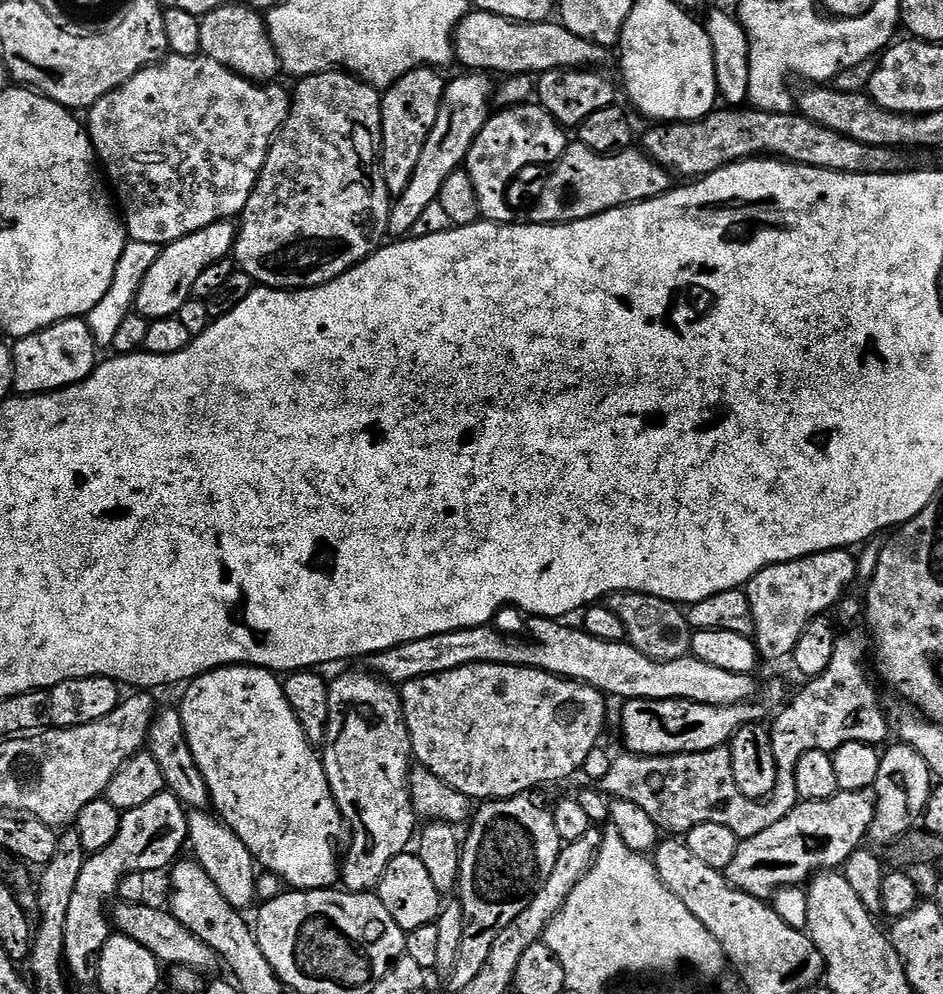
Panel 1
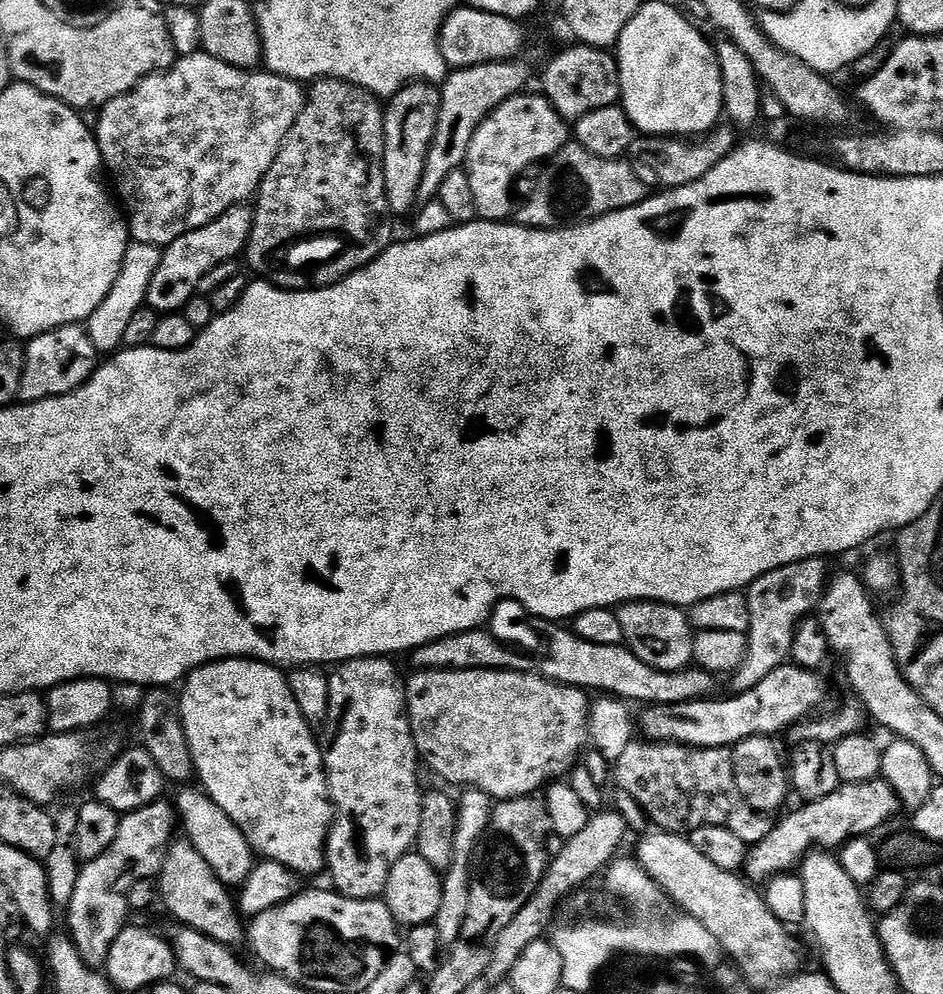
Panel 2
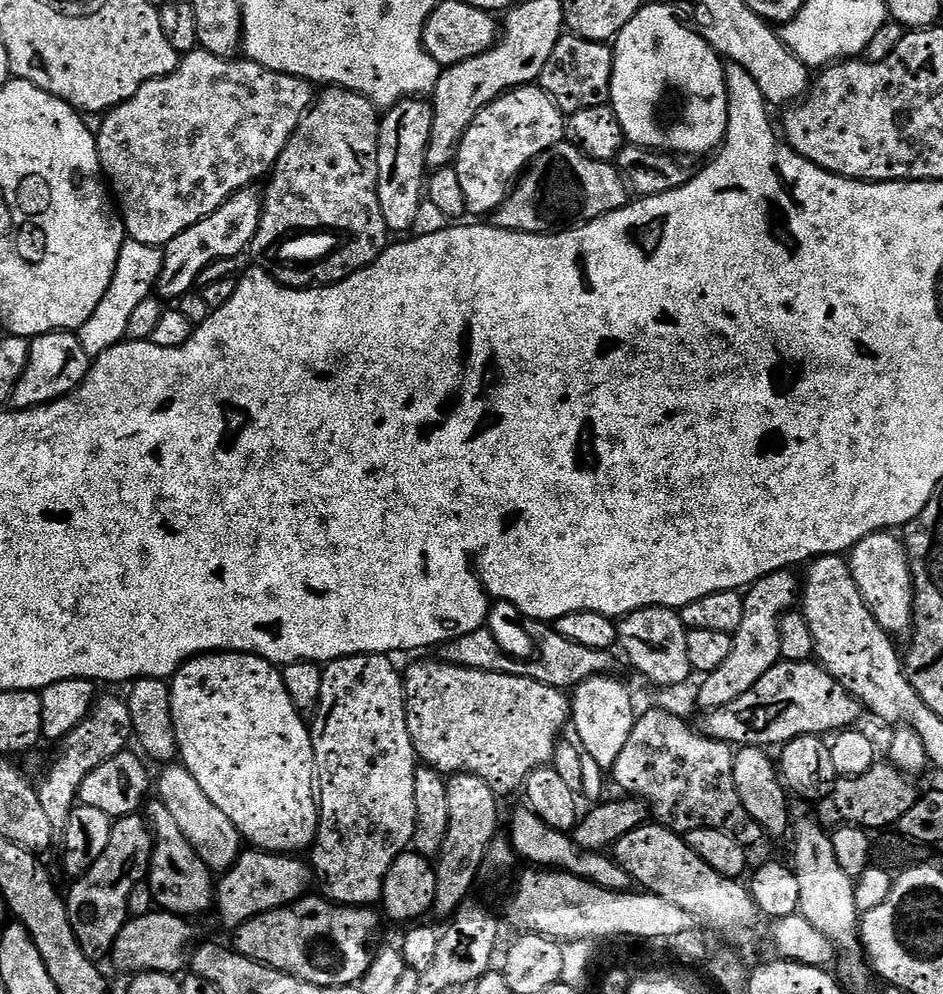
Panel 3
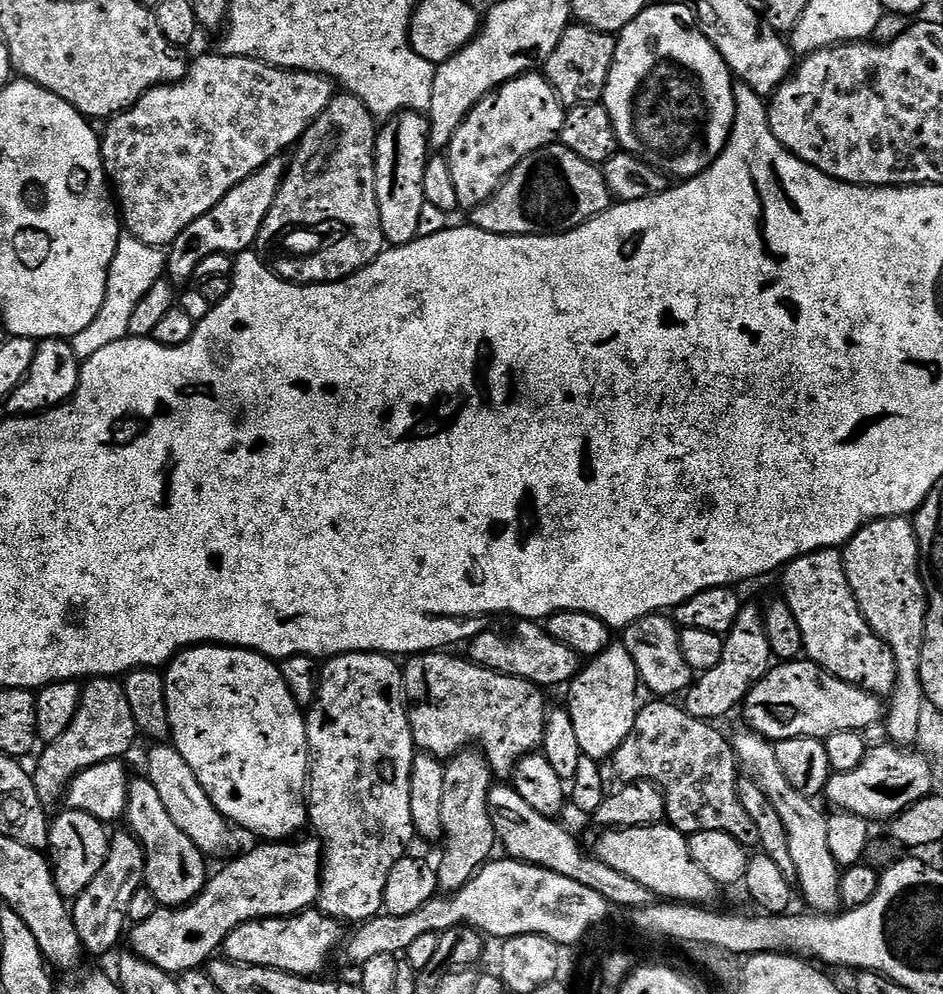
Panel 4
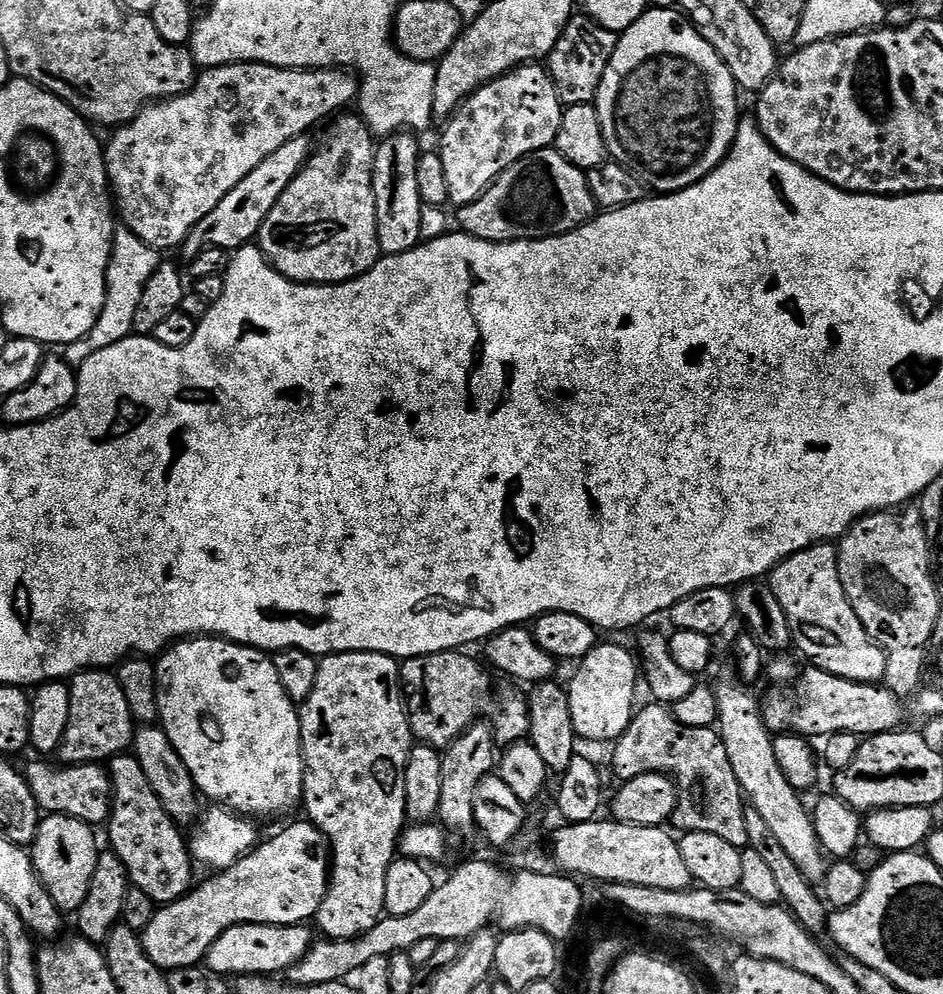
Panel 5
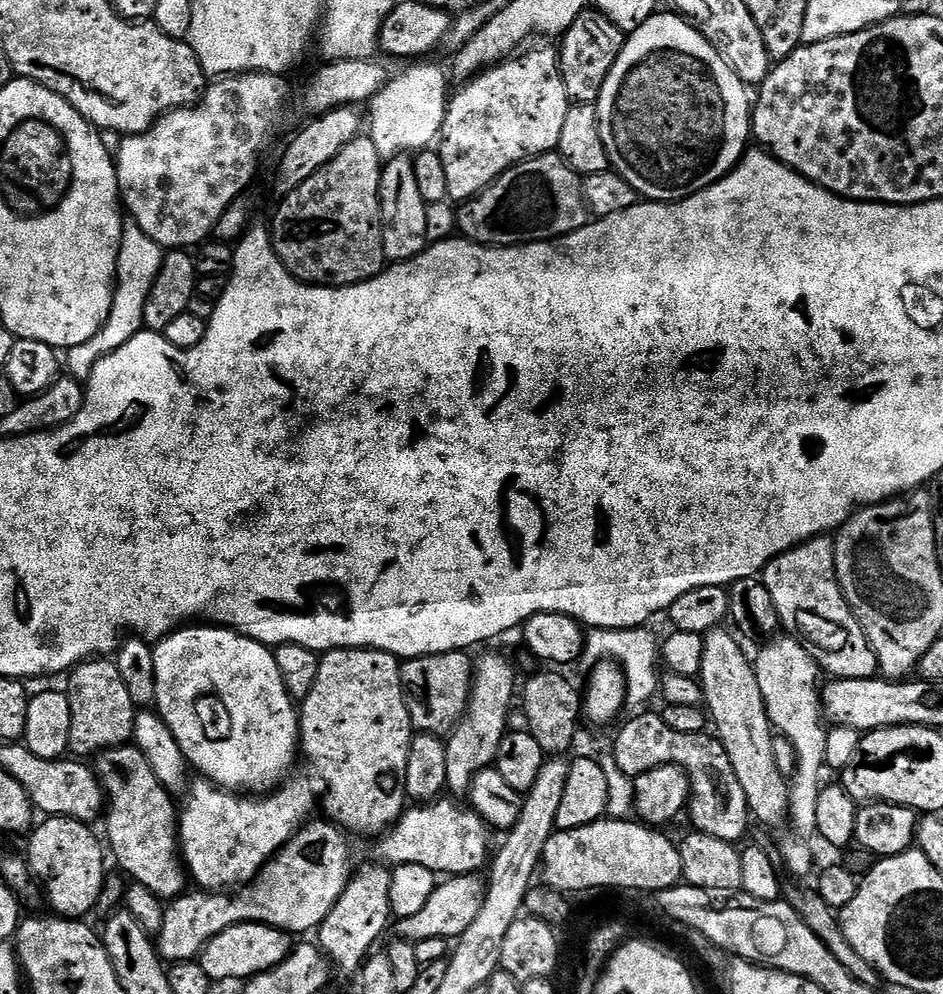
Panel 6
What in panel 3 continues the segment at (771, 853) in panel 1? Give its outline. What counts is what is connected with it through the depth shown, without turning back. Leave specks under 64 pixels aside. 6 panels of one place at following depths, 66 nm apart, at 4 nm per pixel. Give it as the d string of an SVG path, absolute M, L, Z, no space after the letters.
M877 762L866 774L837 779L834 790L824 800L819 801L821 825L863 826L865 829L888 830L899 825L900 819L914 806L918 791L905 773L887 762Z

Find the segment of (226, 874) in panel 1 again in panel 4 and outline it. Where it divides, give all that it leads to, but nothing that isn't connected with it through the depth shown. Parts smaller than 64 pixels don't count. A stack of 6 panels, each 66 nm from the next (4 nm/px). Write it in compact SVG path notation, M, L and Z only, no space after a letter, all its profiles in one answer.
M160 742L149 750L146 778L154 786L154 790L158 790L162 806L166 806L170 818L174 818L174 823L178 825L178 830L182 830L182 834L186 834L186 838L190 838L190 842L194 842L194 846L205 857L220 856L227 850L229 821L216 809L214 802L210 802L194 770L190 770L190 762L186 762L186 758L182 758L182 754L178 754L171 743Z

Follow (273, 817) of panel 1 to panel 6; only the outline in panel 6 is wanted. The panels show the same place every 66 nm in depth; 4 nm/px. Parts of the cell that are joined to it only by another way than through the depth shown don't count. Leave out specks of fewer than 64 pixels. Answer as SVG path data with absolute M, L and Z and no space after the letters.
M181 626L175 632L168 633L163 640L155 641L152 653L154 654L154 678L156 679L155 711L170 726L170 734L174 734L174 742L182 750L189 765L196 768L201 777L212 781L217 788L223 788L237 794L267 794L283 785L286 777L293 771L292 763L298 756L298 741L300 738L300 717L297 705L286 690L286 682L282 682L282 674L278 671L275 651L269 645L259 644L241 632L234 632L230 628L219 626Z

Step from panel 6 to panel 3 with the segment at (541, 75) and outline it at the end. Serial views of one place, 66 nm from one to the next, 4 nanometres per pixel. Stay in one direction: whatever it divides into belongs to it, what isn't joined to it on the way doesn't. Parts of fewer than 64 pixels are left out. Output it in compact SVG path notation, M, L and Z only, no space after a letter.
M539 86L513 88L490 102L474 118L456 151L454 167L466 193L468 212L476 218L491 217L503 206L513 181L537 156L561 143L565 136L565 112Z

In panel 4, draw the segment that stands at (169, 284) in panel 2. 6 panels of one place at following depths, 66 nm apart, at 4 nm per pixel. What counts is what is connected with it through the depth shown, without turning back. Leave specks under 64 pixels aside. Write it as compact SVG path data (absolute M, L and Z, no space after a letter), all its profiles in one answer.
M283 155L270 158L266 166L234 186L230 194L226 194L226 198L214 206L214 210L202 214L198 222L190 222L190 226L186 226L186 230L182 230L182 234L178 234L178 238L167 249L167 279L176 286L187 285L193 279L195 268L204 258L249 251L255 245L262 222L266 222L266 214L270 214L270 206L274 206L274 198L278 198L280 184L287 173L288 160Z

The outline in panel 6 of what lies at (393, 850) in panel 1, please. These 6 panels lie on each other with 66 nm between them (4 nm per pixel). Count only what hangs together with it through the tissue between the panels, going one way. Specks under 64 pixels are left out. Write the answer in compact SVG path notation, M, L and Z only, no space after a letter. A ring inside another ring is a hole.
M338 648L335 652L326 652L320 656L318 666L318 678L314 682L310 694L299 705L298 715L300 717L300 738L299 747L308 755L308 760L312 763L312 768L316 771L315 779L324 783L322 788L322 812L333 824L344 829L345 833L353 834L357 832L360 836L379 837L385 830L391 829L392 825L400 819L406 808L406 758L412 745L414 729L412 719L408 713L408 707L404 701L404 687L400 681L401 661L397 657L391 656L389 652L374 652L371 648ZM368 864L365 868L357 867L353 871L352 878L342 890L338 902L334 902L334 908L330 910L330 914L326 914L326 918L320 923L318 929L319 948L324 951L324 955L339 971L341 968L349 974L359 972L370 953L377 947L376 939L387 928L389 931L390 921L393 919L390 906L392 873L387 867L376 864Z

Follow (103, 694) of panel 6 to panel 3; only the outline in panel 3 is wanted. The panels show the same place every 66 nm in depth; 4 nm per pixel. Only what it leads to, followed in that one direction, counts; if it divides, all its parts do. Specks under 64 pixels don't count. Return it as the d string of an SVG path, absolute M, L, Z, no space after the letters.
M101 695L93 704L90 714L70 734L59 741L56 761L48 768L48 773L38 780L38 795L42 802L42 810L46 813L53 833L62 834L66 830L66 822L70 822L70 814L78 806L80 787L86 782L86 774L90 774L102 762L114 758L125 751L133 743L132 723L127 699L116 696Z

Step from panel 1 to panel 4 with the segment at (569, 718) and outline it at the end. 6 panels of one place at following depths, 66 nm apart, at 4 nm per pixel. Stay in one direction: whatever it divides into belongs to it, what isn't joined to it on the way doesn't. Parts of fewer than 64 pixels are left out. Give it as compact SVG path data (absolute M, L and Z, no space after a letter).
M437 650L434 652L421 652L413 655L412 660L407 665L403 665L402 671L404 673L404 695L406 697L406 703L408 706L408 721L410 722L410 730L412 731L412 740L415 742L417 749L420 752L429 752L431 756L438 756L441 758L451 758L459 755L460 752L471 749L473 746L481 740L482 751L486 759L488 759L488 765L492 767L493 777L496 778L508 778L515 772L518 762L522 758L533 755L544 743L544 727L548 721L548 714L550 711L549 705L544 705L545 693L541 691L537 685L532 684L529 680L523 680L522 678L514 678L513 676L507 676L506 674L498 674L494 670L486 670L482 666L473 664L471 659L464 658L459 660L456 656L448 656L447 651Z

